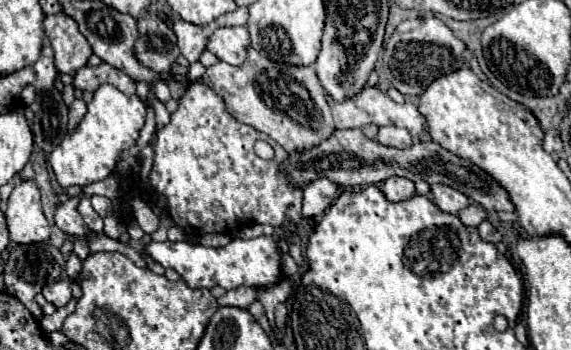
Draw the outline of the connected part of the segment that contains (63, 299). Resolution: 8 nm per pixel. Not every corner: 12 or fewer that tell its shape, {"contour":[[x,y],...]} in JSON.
{"contour":[[70,280],[50,282],[42,295],[56,308],[72,300]]}

